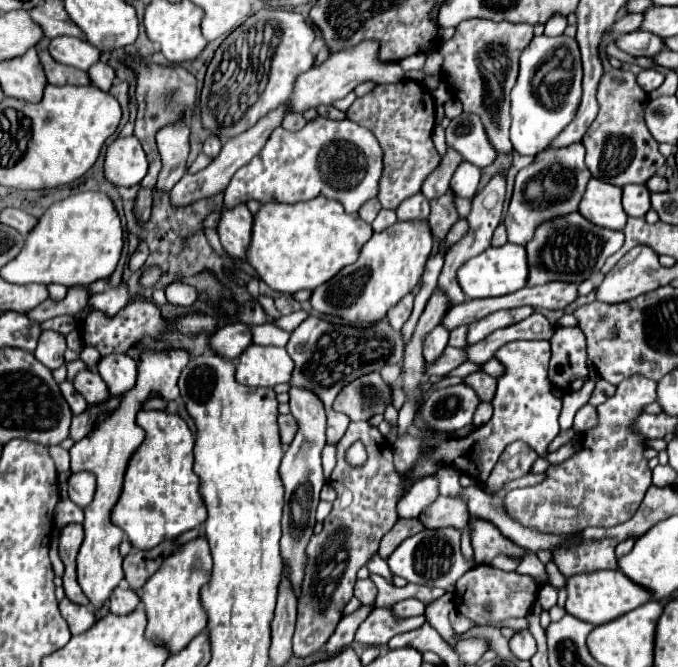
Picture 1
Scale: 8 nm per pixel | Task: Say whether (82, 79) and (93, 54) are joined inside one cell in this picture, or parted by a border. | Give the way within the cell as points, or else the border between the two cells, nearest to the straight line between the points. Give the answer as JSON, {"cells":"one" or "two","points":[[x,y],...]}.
{"cells":"two","points":[[48,50],[58,63],[88,72]]}

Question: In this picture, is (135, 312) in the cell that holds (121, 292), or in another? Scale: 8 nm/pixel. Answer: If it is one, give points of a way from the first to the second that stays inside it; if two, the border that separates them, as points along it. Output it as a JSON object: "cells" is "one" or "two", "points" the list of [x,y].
{"cells":"two","points":[[80,327],[90,316],[90,313],[94,311],[101,311],[106,317],[112,318],[118,314],[120,309],[129,304]]}

